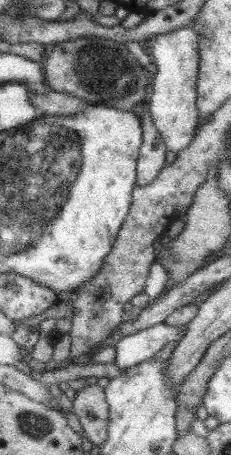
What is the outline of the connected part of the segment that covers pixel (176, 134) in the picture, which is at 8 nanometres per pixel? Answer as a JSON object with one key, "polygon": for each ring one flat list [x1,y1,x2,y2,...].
{"polygon":[[191,23,174,31,156,34,149,40,147,54,155,64,155,74,149,81,147,93,148,111,153,126,163,140,164,148,172,153,179,153,189,145,201,120,197,118,196,80,198,67,198,34]]}

